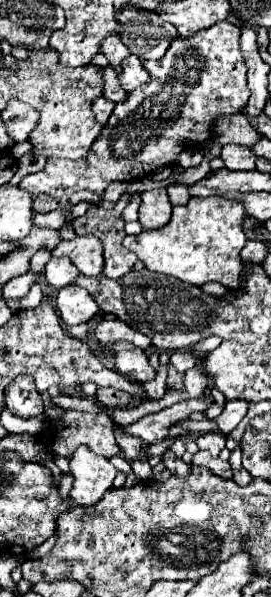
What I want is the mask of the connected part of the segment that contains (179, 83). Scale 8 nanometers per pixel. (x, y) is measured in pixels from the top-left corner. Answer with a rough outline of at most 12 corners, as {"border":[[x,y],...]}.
{"border":[[240,29],[176,37],[142,61],[84,161],[18,187],[66,207],[176,165],[246,107]]}

